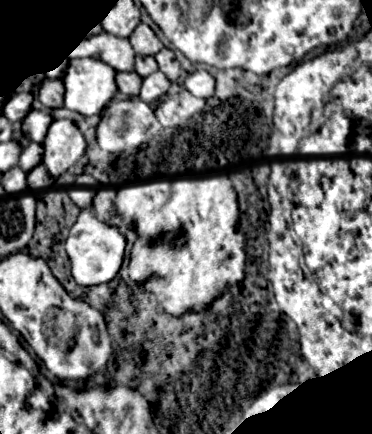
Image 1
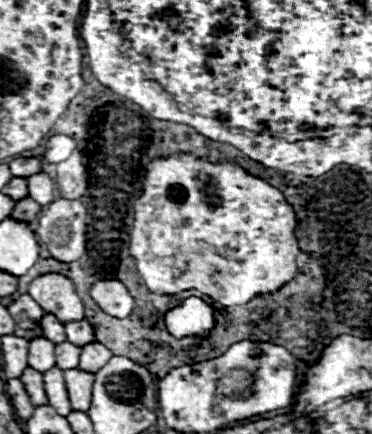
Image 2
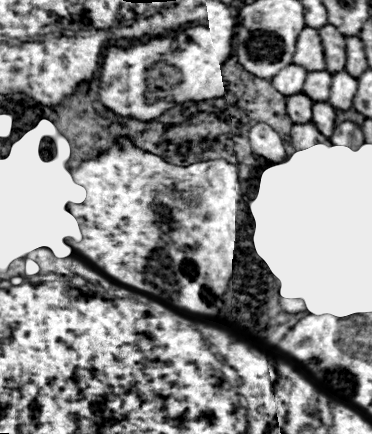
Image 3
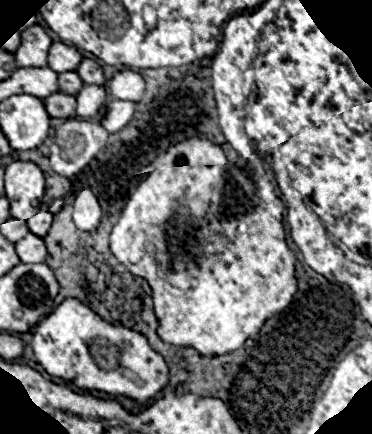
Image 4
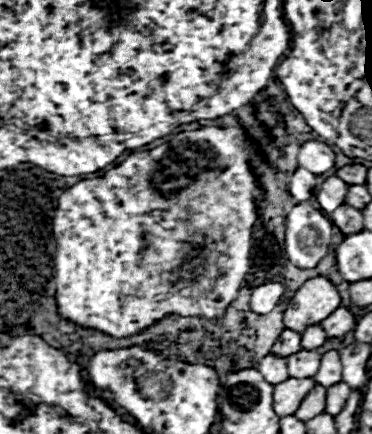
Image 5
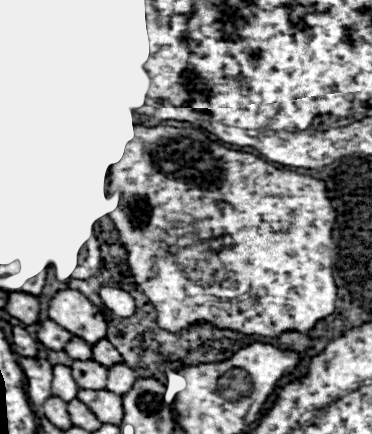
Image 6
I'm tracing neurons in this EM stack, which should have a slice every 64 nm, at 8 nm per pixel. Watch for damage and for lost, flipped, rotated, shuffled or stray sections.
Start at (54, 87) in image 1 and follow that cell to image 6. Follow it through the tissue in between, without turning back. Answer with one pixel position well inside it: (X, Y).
(27, 308)

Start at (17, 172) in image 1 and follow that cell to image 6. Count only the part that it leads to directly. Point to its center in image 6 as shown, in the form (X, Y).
(87, 374)

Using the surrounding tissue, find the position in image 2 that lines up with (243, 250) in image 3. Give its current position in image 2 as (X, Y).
(117, 191)

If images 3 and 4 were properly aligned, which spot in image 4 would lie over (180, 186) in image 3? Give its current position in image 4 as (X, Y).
(164, 260)

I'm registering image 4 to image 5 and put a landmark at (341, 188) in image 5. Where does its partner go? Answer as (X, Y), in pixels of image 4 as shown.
(85, 90)

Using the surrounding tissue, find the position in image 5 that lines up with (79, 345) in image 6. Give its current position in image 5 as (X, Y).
(310, 337)

